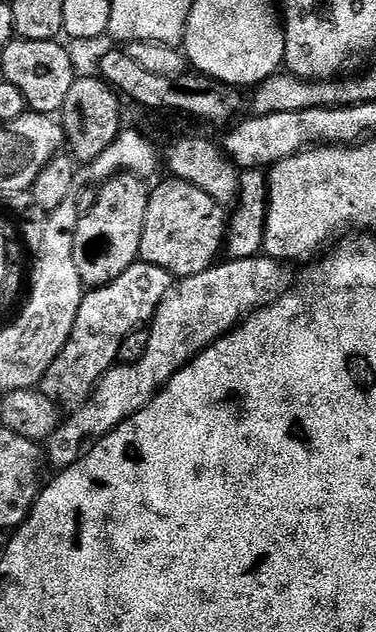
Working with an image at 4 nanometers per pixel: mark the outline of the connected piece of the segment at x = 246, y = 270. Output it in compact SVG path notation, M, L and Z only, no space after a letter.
M266 257L227 259L205 269L205 273L178 280L151 318L149 345L141 361L120 362L104 373L85 405L70 412L45 441L46 462L50 466L52 463L55 469L71 467L83 458L88 444L102 439L125 420L133 418L154 399L155 393L174 377L176 371L199 352L213 346L222 335L229 334L251 312L266 307L284 290L283 267L282 262Z

